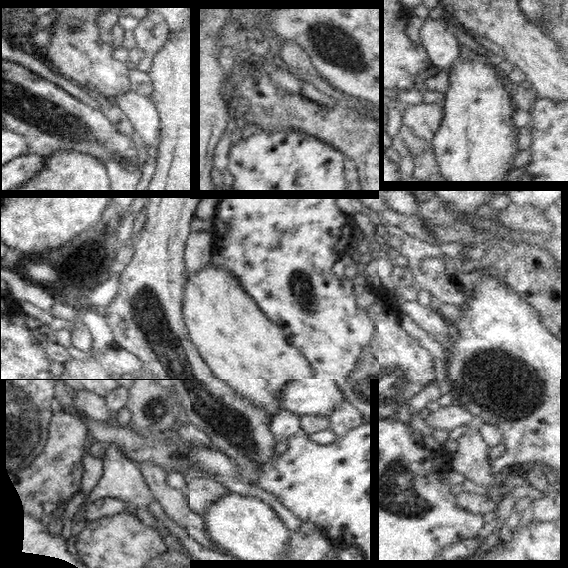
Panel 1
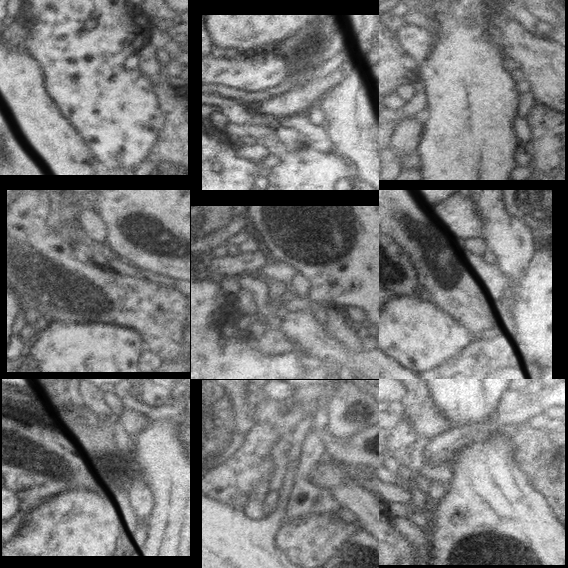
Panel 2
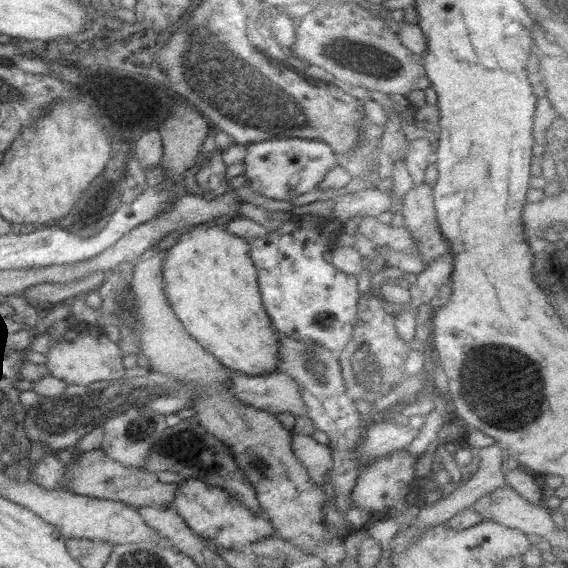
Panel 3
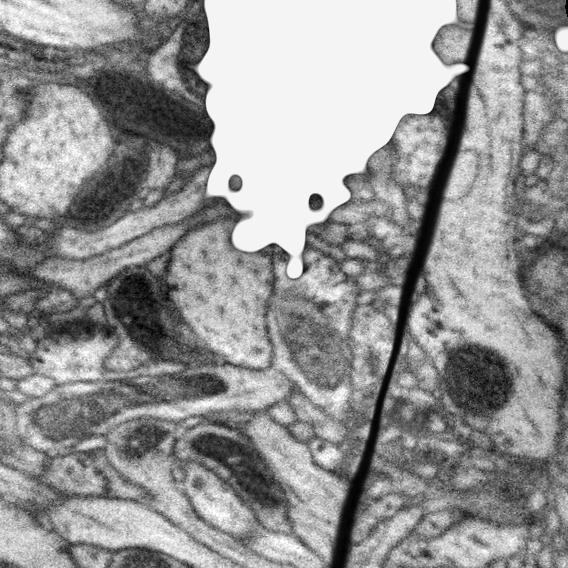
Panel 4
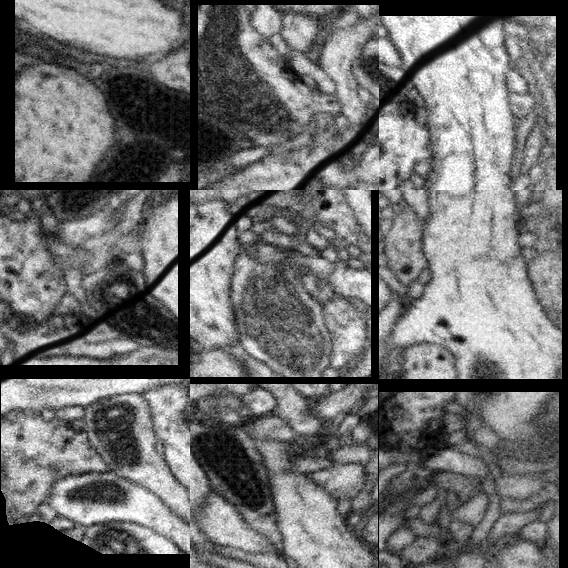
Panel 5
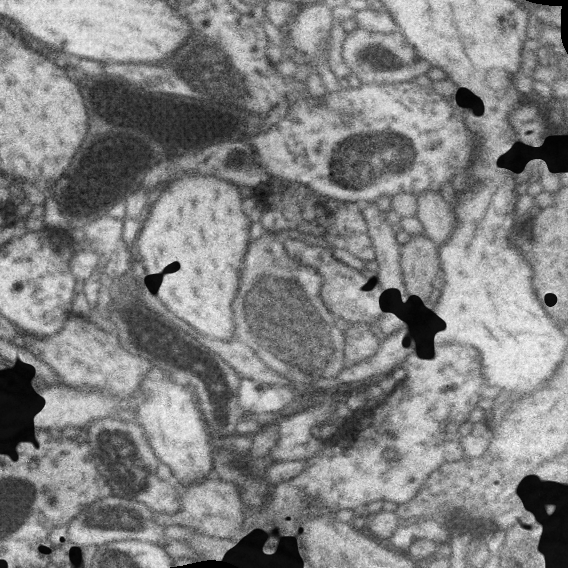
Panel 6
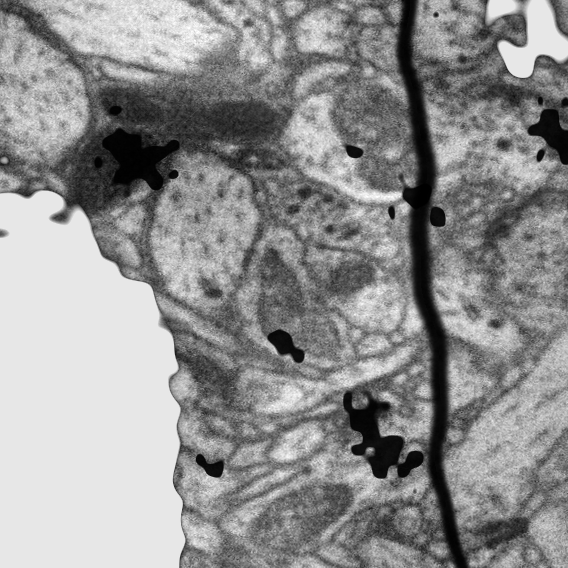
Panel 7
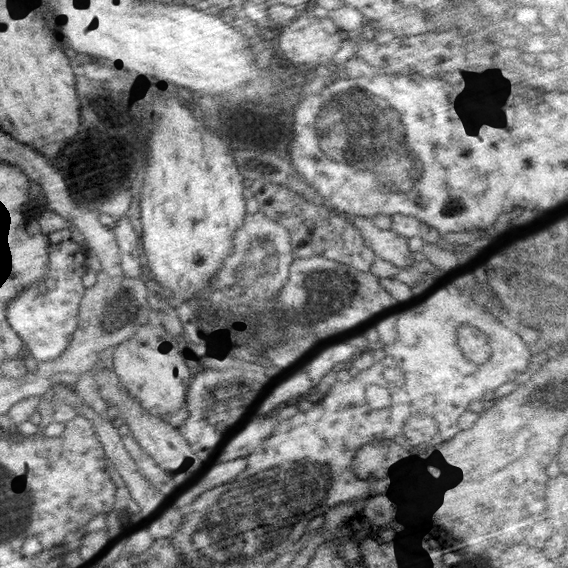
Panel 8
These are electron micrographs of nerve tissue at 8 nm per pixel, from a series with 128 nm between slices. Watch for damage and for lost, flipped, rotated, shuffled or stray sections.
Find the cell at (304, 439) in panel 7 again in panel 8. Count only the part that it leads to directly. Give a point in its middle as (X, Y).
(254, 435)

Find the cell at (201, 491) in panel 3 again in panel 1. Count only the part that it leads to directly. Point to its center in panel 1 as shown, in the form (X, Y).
(245, 527)

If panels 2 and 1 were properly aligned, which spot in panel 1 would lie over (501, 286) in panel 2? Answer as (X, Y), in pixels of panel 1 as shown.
(329, 461)

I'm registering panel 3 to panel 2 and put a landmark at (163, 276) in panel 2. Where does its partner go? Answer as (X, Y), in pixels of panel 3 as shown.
(353, 90)

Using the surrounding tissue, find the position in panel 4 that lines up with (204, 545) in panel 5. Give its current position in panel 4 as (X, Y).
(226, 550)

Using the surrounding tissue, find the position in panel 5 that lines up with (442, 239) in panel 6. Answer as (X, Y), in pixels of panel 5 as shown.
(429, 230)

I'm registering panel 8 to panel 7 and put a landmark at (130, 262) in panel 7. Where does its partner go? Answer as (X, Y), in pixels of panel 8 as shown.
(126, 270)

